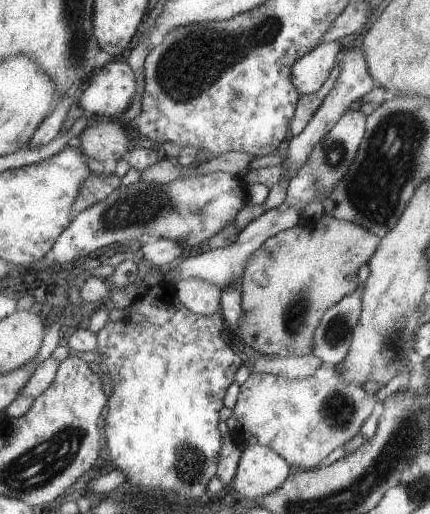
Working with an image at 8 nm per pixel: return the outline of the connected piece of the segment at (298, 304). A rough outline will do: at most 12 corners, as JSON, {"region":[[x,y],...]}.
{"region":[[324,213],[242,284],[246,349],[306,357],[381,239]]}

